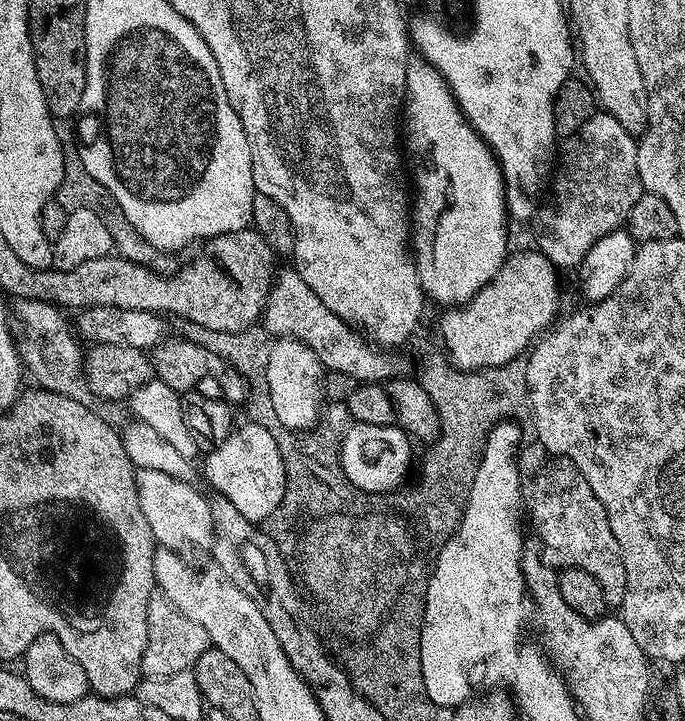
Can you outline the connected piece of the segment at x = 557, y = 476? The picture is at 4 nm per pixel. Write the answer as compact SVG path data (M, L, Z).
M552 456L549 464L540 468L536 481L532 484L532 524L536 527L536 536L540 539L542 555L545 562L554 569L577 568L587 570L598 581L598 586L606 594L609 609L616 610L624 603L624 595L628 589L626 566L622 562L622 550L618 546L618 538L614 538L614 530L610 530L610 518L598 502L598 494L590 490L590 482L582 478L582 470L570 462L565 456Z

